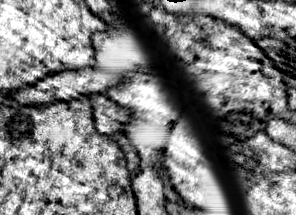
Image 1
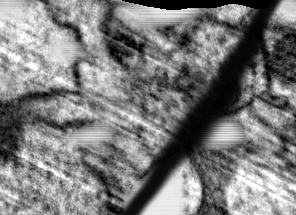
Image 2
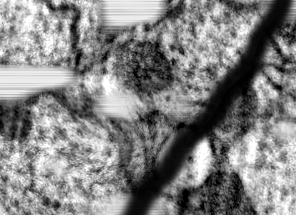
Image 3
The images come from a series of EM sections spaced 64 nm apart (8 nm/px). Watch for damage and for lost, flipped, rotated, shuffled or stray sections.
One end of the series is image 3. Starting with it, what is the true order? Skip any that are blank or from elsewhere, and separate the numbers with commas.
3, 2, 1

